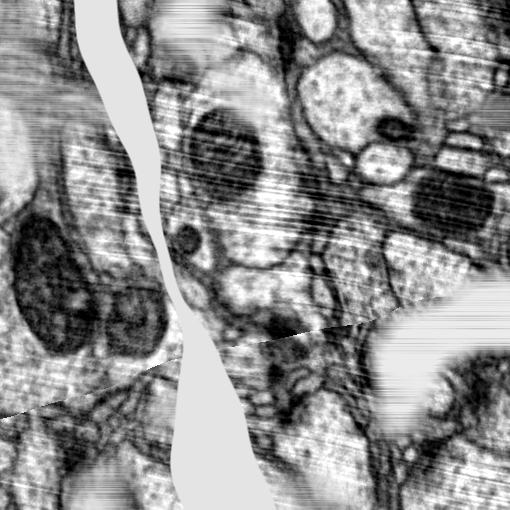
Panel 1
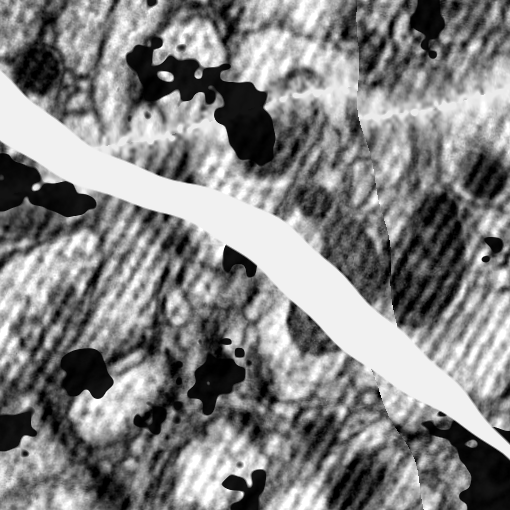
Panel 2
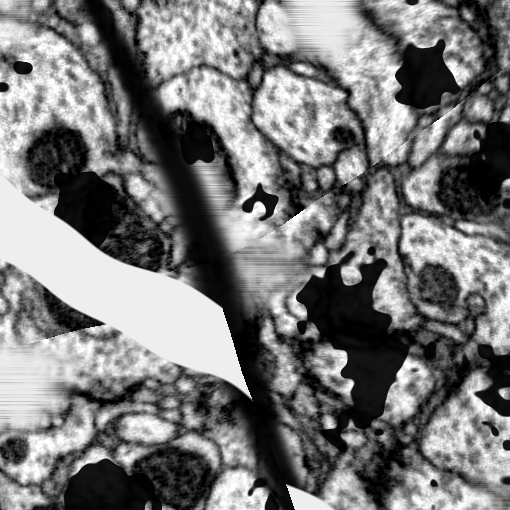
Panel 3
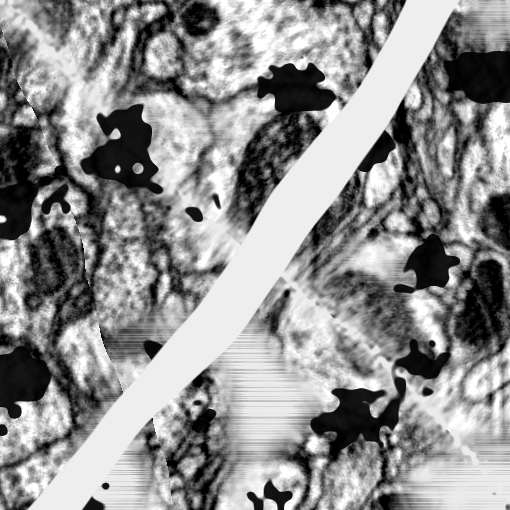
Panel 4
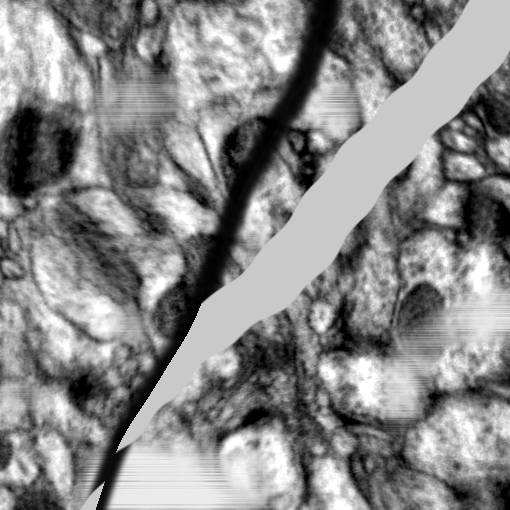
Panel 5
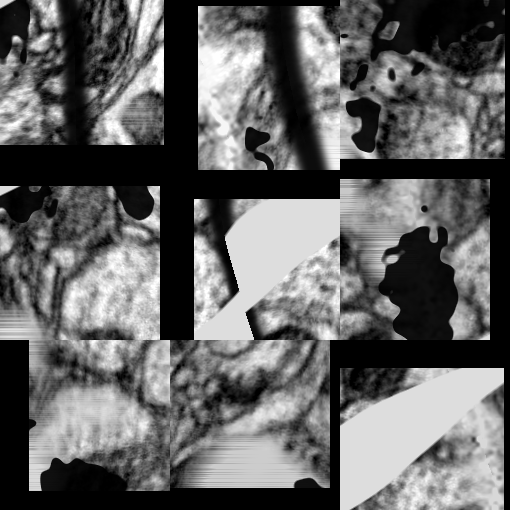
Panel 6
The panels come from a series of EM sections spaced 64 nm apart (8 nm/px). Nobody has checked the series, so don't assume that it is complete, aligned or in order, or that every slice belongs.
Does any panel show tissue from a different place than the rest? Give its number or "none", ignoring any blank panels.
none

